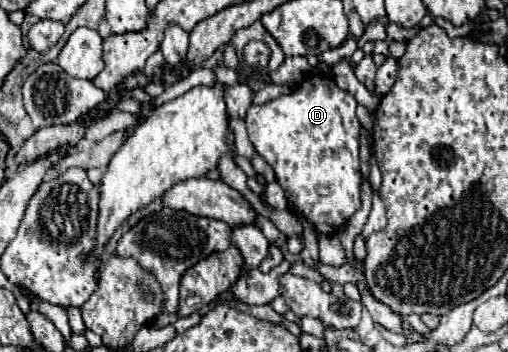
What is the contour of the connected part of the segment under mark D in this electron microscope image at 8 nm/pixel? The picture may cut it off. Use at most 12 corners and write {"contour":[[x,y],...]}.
{"contour":[[356,99],[250,105],[248,137],[320,235],[360,209]]}

